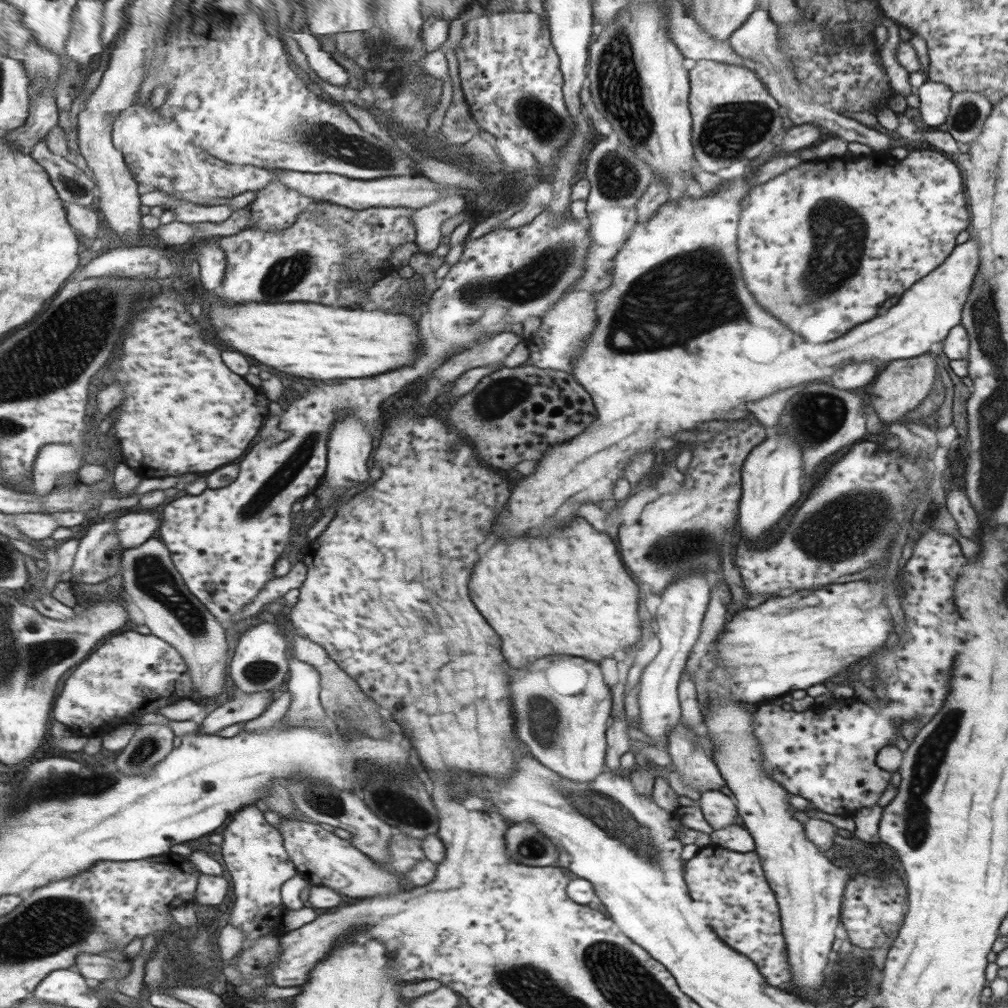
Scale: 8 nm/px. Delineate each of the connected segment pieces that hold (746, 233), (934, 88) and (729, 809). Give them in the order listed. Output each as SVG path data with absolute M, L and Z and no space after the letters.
M916 150L910 152L904 160L892 160L884 152L872 152L868 158L852 160L853 156L842 156L832 160L804 161L798 166L783 172L764 184L752 187L752 198L748 198L748 210L744 210L744 226L740 226L740 250L744 250L744 274L748 274L748 286L752 286L752 294L776 314L776 318L784 318L796 334L804 334L804 338L812 342L828 342L834 338L840 338L850 328L868 322L872 316L878 314L878 308L882 302L886 302L890 296L900 296L915 282L939 269L955 249L956 236L968 226L970 222L970 210L968 202L964 208L964 184L960 170L956 164L952 164L948 158L944 158L940 152L934 150Z
M927 80L916 93L920 99L920 118L930 127L940 126L947 121L952 97L955 93L949 86Z
M706 790L701 793L698 801L704 818L714 830L735 824L737 808L730 796L720 790Z

